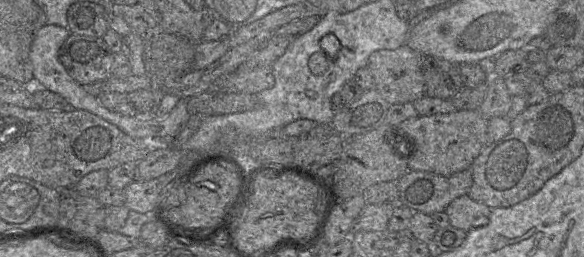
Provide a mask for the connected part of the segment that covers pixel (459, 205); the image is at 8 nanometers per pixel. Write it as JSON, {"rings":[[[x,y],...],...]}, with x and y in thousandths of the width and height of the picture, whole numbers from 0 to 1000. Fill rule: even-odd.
{"rings":[[[793,759],[777,774],[762,813],[762,829],[769,844],[769,860],[774,883],[801,899],[808,887],[818,887],[827,879],[815,879],[813,856],[824,852],[824,844],[837,844],[841,809],[824,786],[810,778],[803,759]]]}

